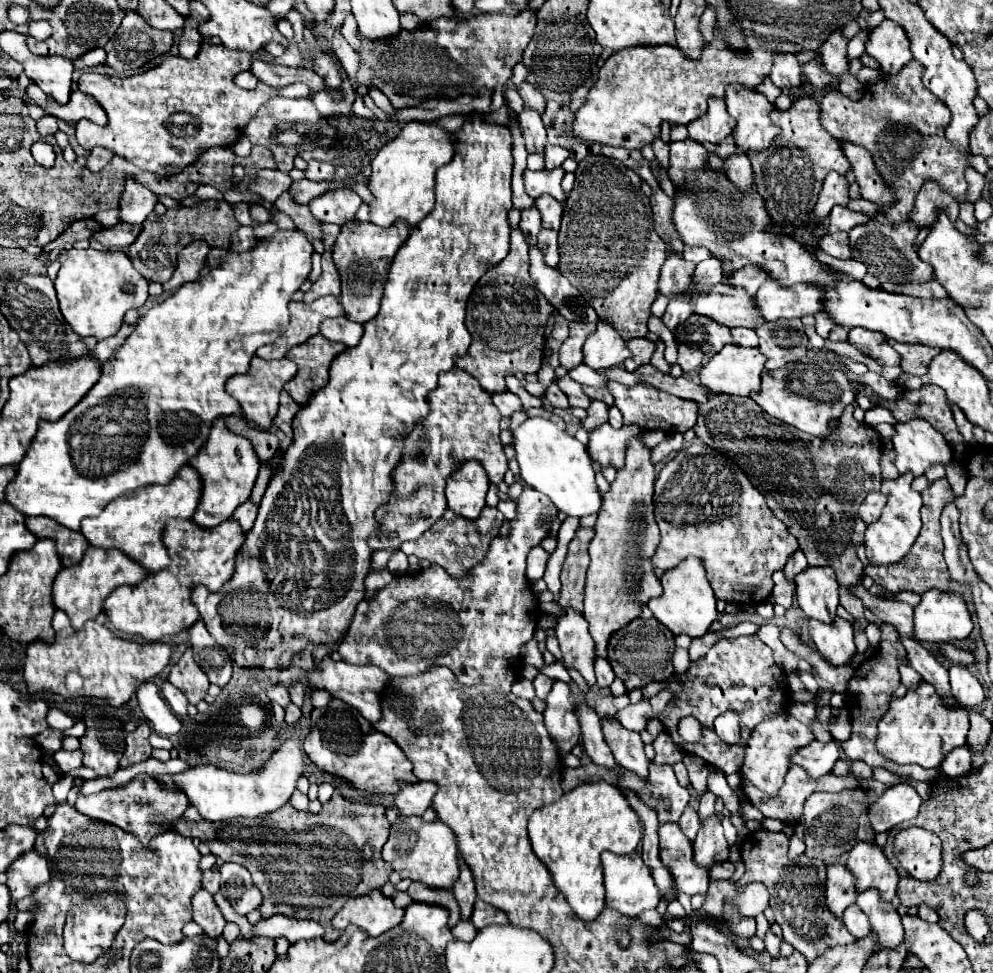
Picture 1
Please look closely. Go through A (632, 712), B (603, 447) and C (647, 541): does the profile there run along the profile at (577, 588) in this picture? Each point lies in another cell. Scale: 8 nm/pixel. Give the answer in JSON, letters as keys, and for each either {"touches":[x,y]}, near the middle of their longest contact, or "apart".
{"A":"apart","B":"apart","C":{"touches":[585,574]}}

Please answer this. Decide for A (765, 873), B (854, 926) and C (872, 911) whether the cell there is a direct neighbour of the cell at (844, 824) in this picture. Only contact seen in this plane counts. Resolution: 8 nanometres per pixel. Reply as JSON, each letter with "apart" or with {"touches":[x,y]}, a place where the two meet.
{"A":{"touches":[817,859]},"B":"apart","C":"apart"}

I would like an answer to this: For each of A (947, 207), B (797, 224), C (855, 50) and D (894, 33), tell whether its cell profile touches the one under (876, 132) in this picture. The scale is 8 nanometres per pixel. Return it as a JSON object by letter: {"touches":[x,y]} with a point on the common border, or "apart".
{"A":{"touches":[940,186]},"B":{"touches":[824,126]},"C":"apart","D":{"touches":[898,71]}}

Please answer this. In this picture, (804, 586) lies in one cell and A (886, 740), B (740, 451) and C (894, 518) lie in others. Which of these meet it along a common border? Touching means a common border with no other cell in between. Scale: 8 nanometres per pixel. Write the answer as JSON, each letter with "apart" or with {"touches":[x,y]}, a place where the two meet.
{"A":"apart","B":{"touches":[832,570]},"C":"apart"}

